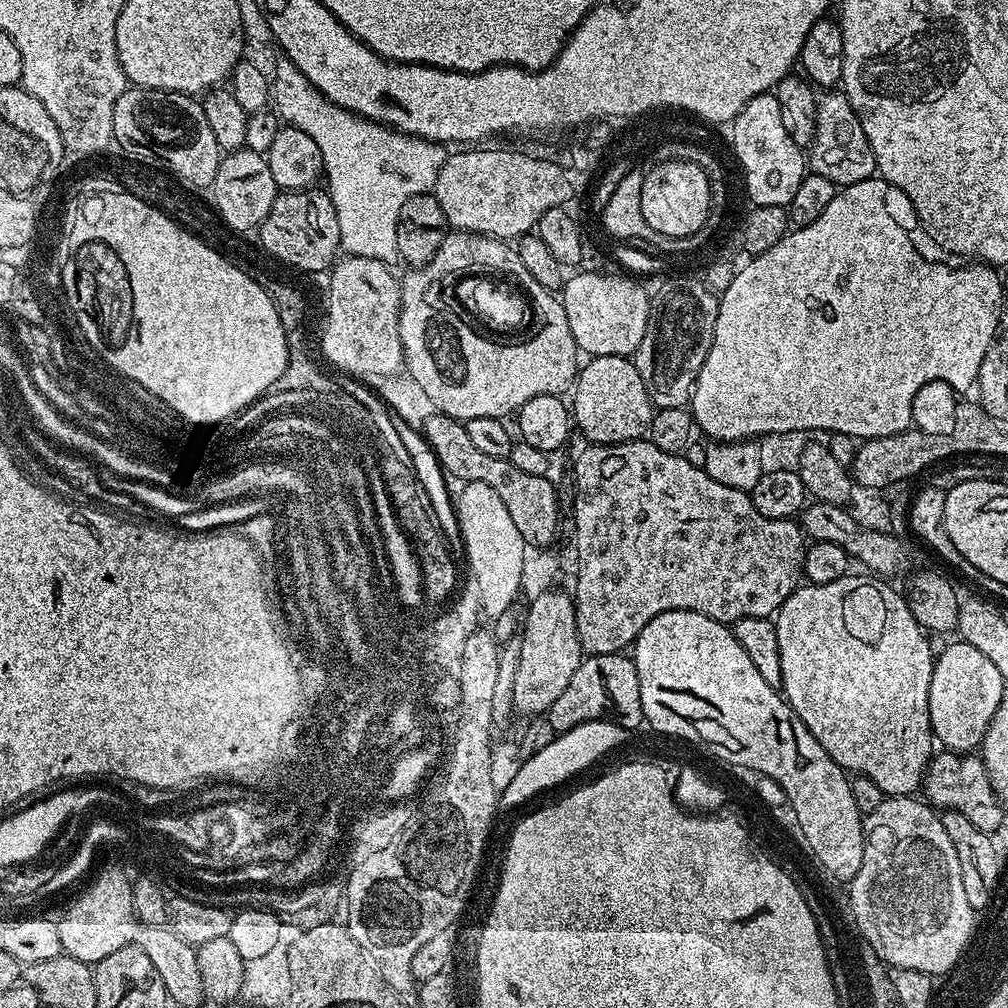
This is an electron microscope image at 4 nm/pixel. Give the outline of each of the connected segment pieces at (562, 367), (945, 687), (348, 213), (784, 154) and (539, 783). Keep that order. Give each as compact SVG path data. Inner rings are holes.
M452 230L428 264L407 274L409 276L403 277L400 286L398 322L404 368L407 375L422 387L437 412L461 422L470 418L498 420L519 413L520 407L530 402L530 398L560 396L573 387L578 375L578 349L574 334L570 334L570 322L566 322L563 303L548 289L534 282L530 270L522 266L522 258L511 243L482 233ZM472 268L492 268L514 274L524 286L530 286L528 290L534 298L540 298L540 310L548 312L548 322L552 324L529 335L532 337L521 344L495 344L484 337L487 335L466 326L460 310L452 308L452 298L444 298L444 308L448 310L434 310L434 304L428 306L430 300L426 300L426 292L422 290L428 288L428 280L434 282L432 288L440 288L448 280Z
M949 642L941 656L935 657L930 678L930 726L933 737L940 740L945 749L950 752L972 754L984 743L984 735L998 710L998 706L1006 699L1006 682L1002 674L994 667L994 662L974 650L974 646L963 642Z
M280 58L276 69L271 69L270 76L271 103L274 105L275 115L285 125L310 134L310 138L314 138L318 145L318 154L322 154L323 175L326 180L328 176L326 191L334 202L334 214L338 214L341 249L349 256L374 258L391 265L398 257L398 210L402 210L406 198L433 191L446 157L445 145L408 136L384 124L367 120L365 116L356 116L350 110L330 102L330 98L323 96L306 78L306 74L302 74L302 70L298 70L298 66L294 66L294 62L286 58Z
M763 92L758 98L750 98L736 119L731 121L731 128L732 152L744 171L742 182L750 187L756 200L786 206L806 175L806 156L782 123L782 109L778 107L776 95Z
M607 718L596 719L594 722L580 723L570 731L555 735L546 746L533 754L518 772L511 775L509 781L502 790L502 804L508 808L514 808L526 803L540 792L547 793L555 787L564 776L571 773L582 772L584 765L594 760L598 754L608 750L612 744L618 744L624 740L624 734L618 730L616 724L612 724Z

